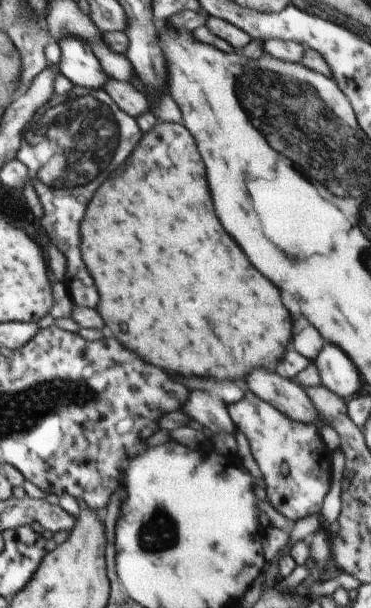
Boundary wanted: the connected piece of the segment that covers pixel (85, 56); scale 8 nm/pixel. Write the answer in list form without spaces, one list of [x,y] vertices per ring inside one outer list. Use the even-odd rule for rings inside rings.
[[[67,37],[56,42],[61,47],[58,65],[66,79],[76,86],[88,89],[100,90],[105,86],[110,77],[85,41]]]

